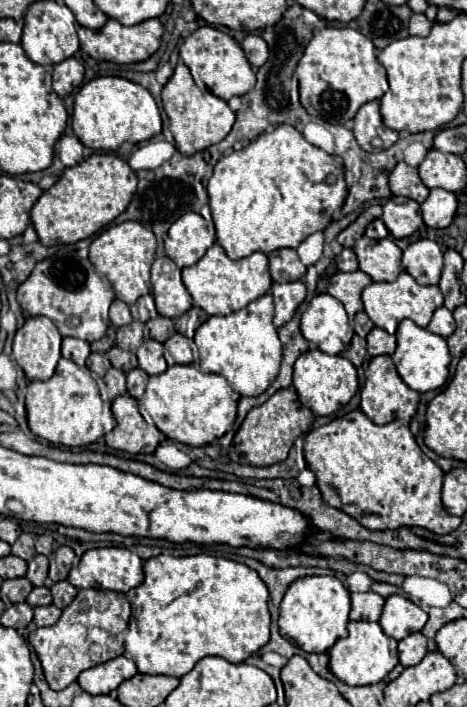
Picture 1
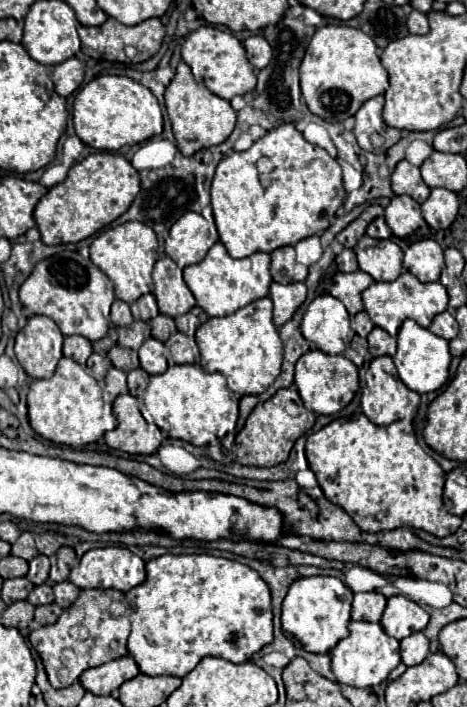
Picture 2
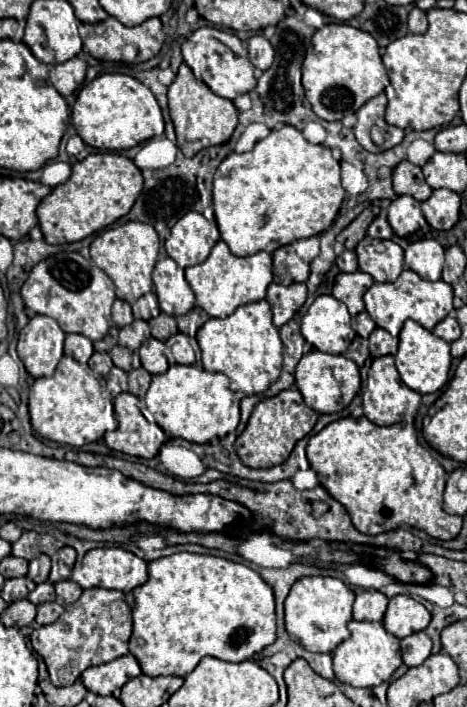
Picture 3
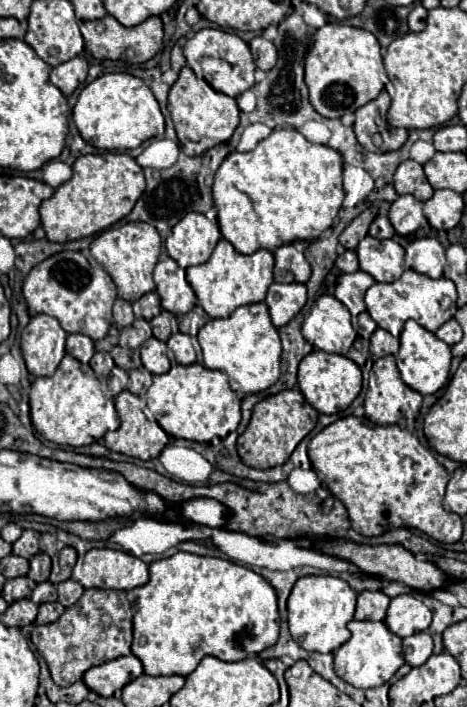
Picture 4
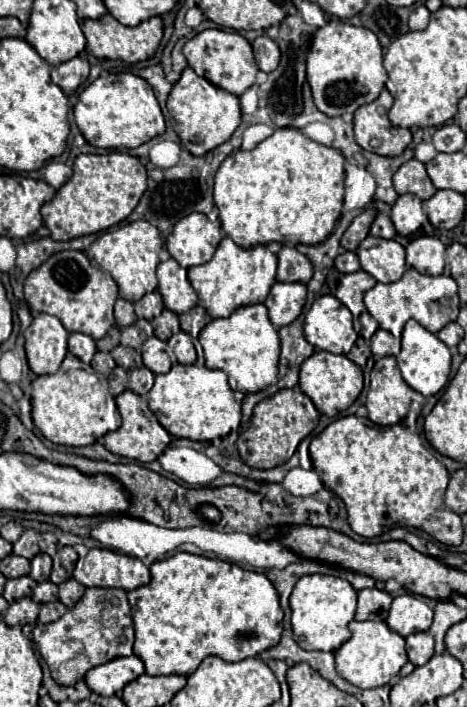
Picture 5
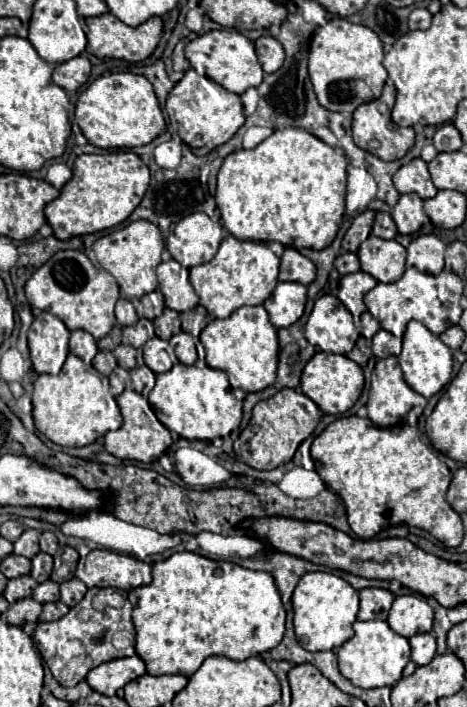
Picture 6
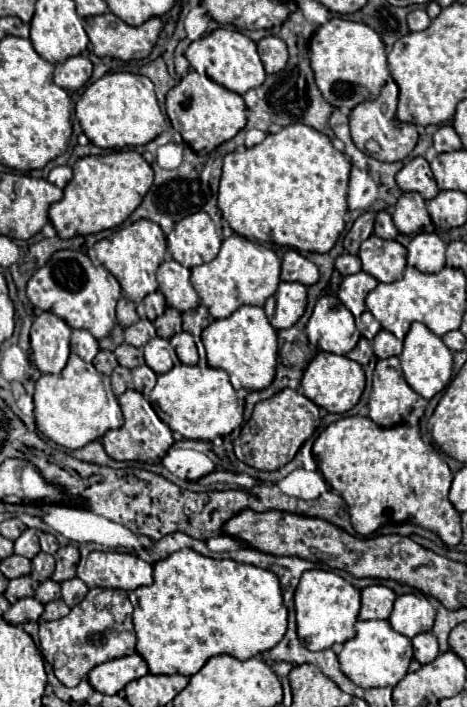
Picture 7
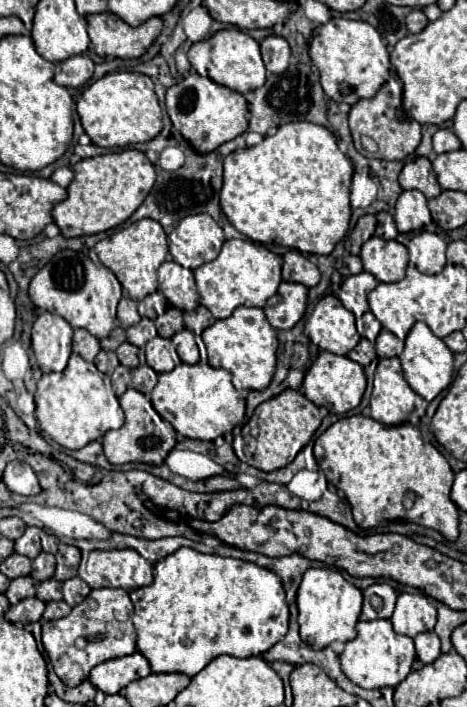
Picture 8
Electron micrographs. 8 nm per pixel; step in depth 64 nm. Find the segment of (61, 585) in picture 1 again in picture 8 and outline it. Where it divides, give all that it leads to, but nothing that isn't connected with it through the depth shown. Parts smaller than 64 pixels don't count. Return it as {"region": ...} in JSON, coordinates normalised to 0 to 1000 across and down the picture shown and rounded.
{"region":[[[163,815],[163,818],[150,818],[150,820],[137,823],[133,840],[137,840],[137,851],[146,857],[163,857],[193,840],[193,829],[176,818]]]}

